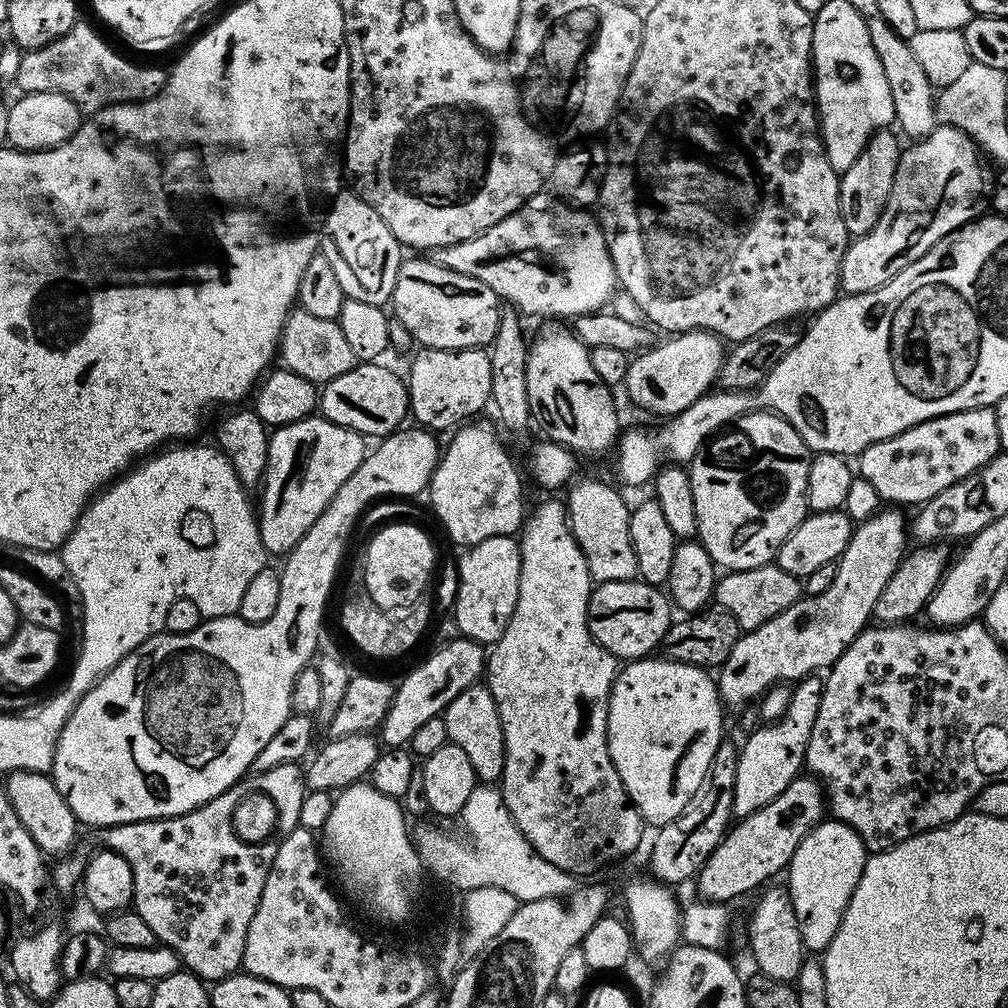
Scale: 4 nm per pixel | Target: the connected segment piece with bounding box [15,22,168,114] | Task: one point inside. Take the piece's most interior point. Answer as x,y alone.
82,65

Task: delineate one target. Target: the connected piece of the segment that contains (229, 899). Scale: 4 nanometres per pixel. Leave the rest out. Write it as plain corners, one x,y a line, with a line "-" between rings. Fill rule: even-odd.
296,762
279,764
270,770
256,772
243,780
239,780
234,786
230,786
222,794
218,794
218,798
214,798
210,802
206,802
181,816
166,816
162,820
139,820
133,824
114,824
111,828
103,829
103,847
118,853
122,858
126,858
126,862
130,862
130,870
134,874
135,912
142,914
142,918
146,921
146,926
150,926
150,930
154,930
157,941
166,945
170,950
174,950
178,954
181,965
187,971
200,977
201,980
215,982
227,976
234,976
241,971
244,962
244,951
246,950
246,934
250,930
250,922
254,922
254,910
258,910
258,902
262,898
262,886
266,886
266,878
270,874
270,866
274,866
274,858
278,854
278,846
280,845
279,839
264,839
271,832
277,832
283,837
286,834
290,834
295,828
300,827
298,813
302,811
302,798
305,791
306,776
302,771
301,765

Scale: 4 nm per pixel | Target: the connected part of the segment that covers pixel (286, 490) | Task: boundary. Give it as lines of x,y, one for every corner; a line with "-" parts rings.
319,414
290,422
268,437
268,457
262,481
264,497
258,504
258,523
264,550
269,554
291,554
302,542
306,530
318,522
322,510
330,506
338,486
362,466
366,455
365,437
346,426
338,426

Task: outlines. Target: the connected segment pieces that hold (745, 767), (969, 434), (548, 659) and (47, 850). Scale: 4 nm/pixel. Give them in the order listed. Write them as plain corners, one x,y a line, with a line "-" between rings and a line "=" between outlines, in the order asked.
819,675
805,676
792,689
792,697
785,713
775,723
765,723
757,732
748,736
748,741
738,748
738,770
734,774
734,806
736,818
754,814
762,806
774,802
778,794
790,786
790,782
801,775
805,767
804,755
810,742
810,730
814,718
818,718
818,706
822,702
824,680
=
995,407
971,408
927,420
894,438
874,442
866,451
859,453
858,476
859,479
870,482
870,486
874,486
874,490
878,490
881,501
887,502
889,505
913,504
913,506
919,506
930,498
934,498
934,494
942,494
942,490
946,490
946,486
954,486
954,482
962,482
962,478
974,474
982,466
986,466
986,462
990,462
1000,451
=
563,499
544,500
533,512
531,509
530,515
522,525
518,539
522,558
522,570
518,582
518,602
514,606
514,614
510,614
510,622
502,638
498,638
498,642
491,645
486,656
486,686
498,706
504,735
504,774
498,787
510,818
514,818
518,830
524,835
526,842
530,842
533,852
546,858
546,862
558,866
558,870
568,872
574,878
580,878
580,876
588,876
591,872
598,871
603,864
612,864
615,860
630,855
639,846
640,839
644,836
644,828
646,829
646,821
636,809
636,805
632,803
628,791
624,789
624,783
610,758
608,749
608,699
612,693
612,684
616,680
618,661
590,634
588,603
592,597
594,581
586,558
578,546
572,528
568,525
568,509
565,501
=
18,770
7,773
2,786
10,798
10,806
14,806
14,814
18,814
18,822
26,826
30,838
34,838
40,851
48,858
63,858
73,851
72,843
76,840
78,821
74,810
62,798
58,786
53,782
51,775
30,770

